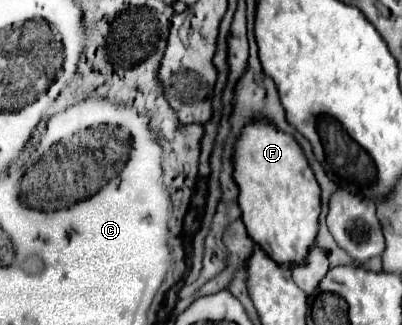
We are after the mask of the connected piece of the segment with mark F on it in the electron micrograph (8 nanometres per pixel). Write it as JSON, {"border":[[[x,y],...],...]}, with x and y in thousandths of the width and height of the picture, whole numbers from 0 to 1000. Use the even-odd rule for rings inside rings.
{"border":[[[654,363],[629,369],[585,431],[580,554],[595,578],[590,622],[600,640],[600,677],[609,683],[629,745],[689,812],[719,818],[734,800],[754,800],[764,763],[784,751],[799,652],[799,578],[739,431]],[[679,628],[689,628],[689,683],[674,683]]]}

